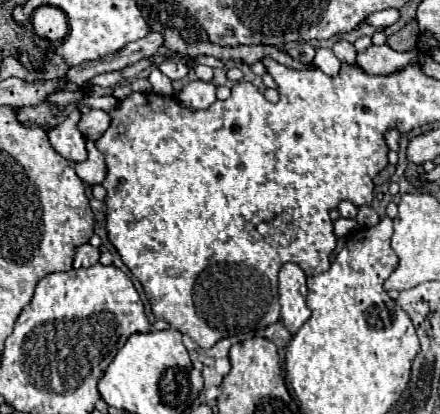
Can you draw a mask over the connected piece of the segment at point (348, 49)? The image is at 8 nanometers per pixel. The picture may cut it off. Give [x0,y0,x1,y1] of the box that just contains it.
[332,40,357,64]

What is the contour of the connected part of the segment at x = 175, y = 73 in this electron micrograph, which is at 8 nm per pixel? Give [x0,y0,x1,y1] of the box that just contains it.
[158,60,190,80]

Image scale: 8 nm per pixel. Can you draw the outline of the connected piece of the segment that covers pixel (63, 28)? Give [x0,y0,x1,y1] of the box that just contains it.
[32,6,68,42]

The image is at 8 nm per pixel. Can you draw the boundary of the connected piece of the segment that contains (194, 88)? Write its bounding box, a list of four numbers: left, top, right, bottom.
[176,80,216,110]

